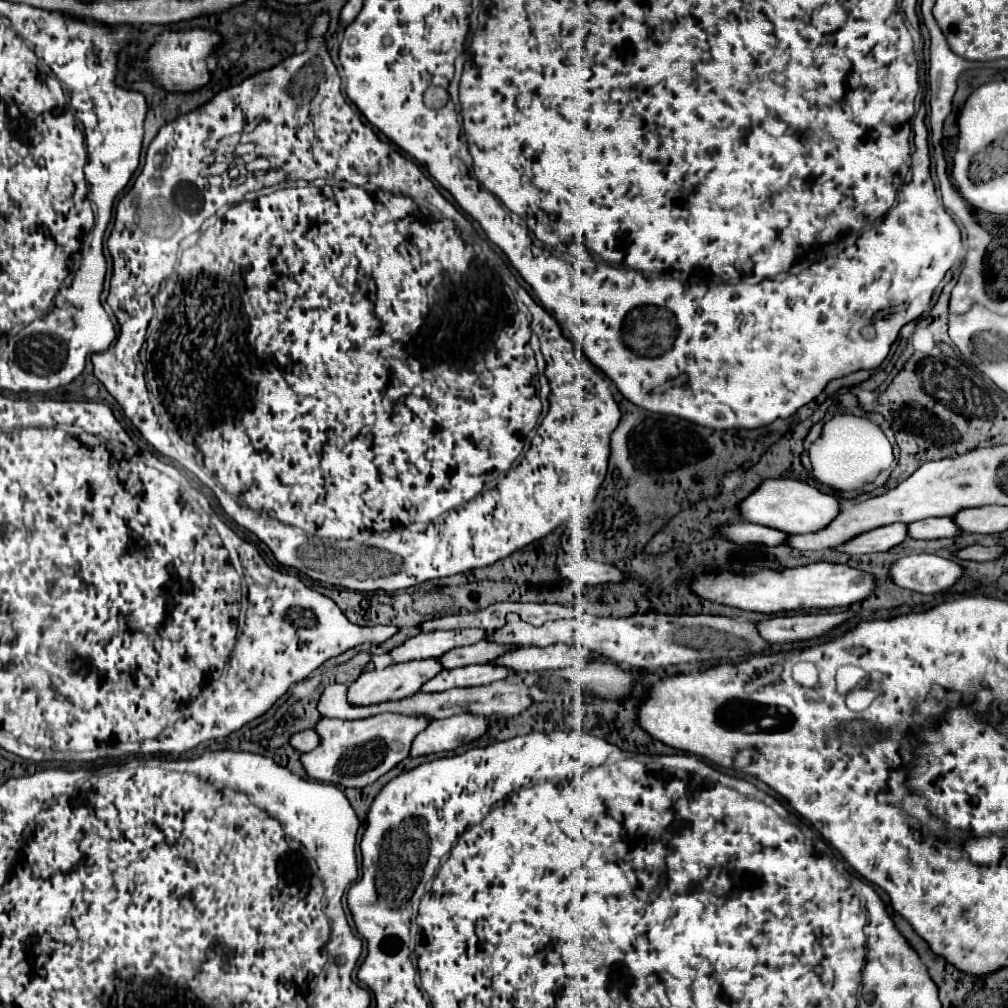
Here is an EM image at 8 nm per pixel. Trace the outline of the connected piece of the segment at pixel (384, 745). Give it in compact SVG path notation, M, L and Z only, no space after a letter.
M376 714L362 720L334 720L322 718L316 724L316 732L322 742L318 750L302 754L302 764L306 772L322 782L332 782L346 788L362 788L376 782L382 774L392 770L398 762L410 756L414 738L428 726L430 720L424 714Z

